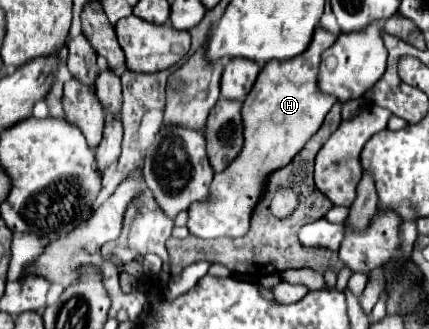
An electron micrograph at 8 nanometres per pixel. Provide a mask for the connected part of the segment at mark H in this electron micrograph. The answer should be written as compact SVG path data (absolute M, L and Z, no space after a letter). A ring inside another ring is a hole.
M318 28L310 46L292 60L270 60L264 64L254 88L242 106L244 122L244 146L242 152L224 168L214 174L210 184L210 198L196 202L188 208L188 230L198 238L244 236L250 228L252 210L264 196L268 176L292 162L292 158L306 146L312 134L324 122L324 116L336 104L334 96L322 94L316 86L320 54L330 48L336 36L324 28Z

